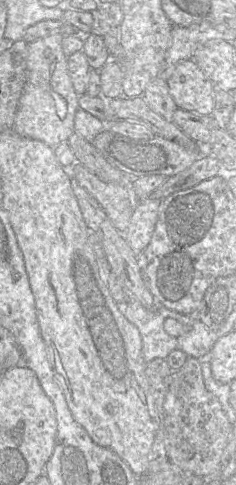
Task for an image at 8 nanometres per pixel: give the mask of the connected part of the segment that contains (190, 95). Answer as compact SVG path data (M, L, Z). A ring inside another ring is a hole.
M193 59L179 62L167 78L167 84L179 109L212 115L214 85Z

